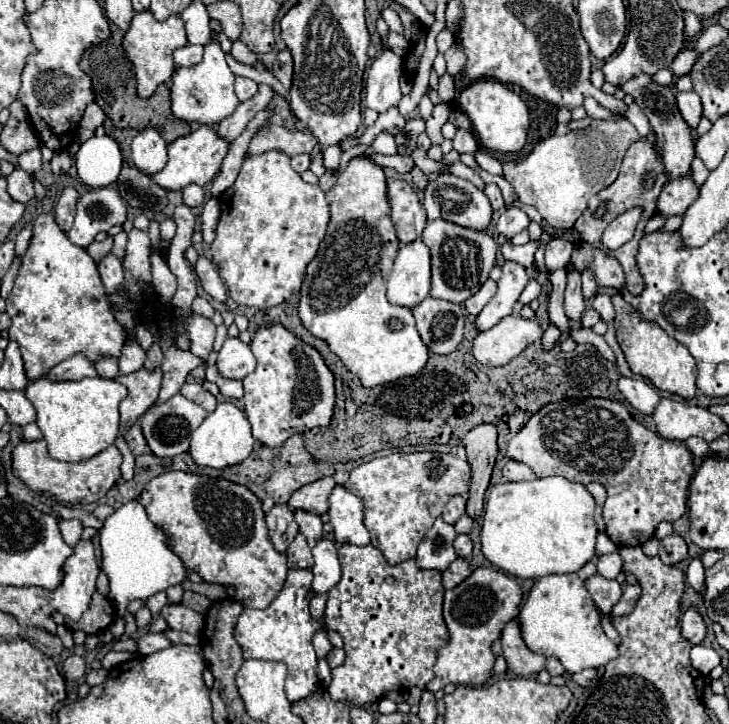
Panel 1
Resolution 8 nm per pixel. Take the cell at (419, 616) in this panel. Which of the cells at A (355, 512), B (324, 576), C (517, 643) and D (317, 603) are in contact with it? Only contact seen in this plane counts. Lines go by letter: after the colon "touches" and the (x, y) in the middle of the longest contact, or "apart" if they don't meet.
A: touches (354, 544)
B: touches (340, 567)
C: apart
D: touches (325, 608)

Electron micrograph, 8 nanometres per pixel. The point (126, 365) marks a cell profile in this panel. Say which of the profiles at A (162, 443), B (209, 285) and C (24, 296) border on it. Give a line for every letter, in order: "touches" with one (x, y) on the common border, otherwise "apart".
A: apart
B: apart
C: touches (122, 347)

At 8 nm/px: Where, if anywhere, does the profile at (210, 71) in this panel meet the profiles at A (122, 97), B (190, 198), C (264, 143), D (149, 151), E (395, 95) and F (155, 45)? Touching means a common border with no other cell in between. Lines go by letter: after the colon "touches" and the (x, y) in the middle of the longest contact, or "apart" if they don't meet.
A: touches (170, 108)
B: apart
C: apart
D: apart
E: apart
F: touches (171, 75)

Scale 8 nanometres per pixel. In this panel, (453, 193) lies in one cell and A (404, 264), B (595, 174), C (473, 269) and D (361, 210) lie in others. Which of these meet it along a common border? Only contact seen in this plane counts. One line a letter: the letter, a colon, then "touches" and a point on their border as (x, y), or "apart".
A: apart
B: apart
C: touches (457, 224)
D: apart

